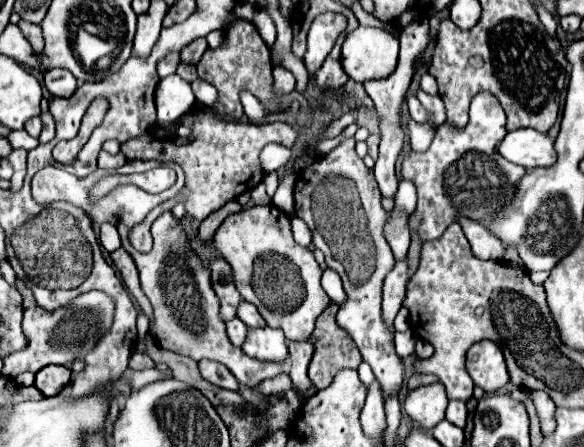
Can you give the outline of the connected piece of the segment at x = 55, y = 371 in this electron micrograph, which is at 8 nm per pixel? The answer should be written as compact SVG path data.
M45 366L35 376L35 386L43 396L55 396L69 384L71 370L65 366Z

